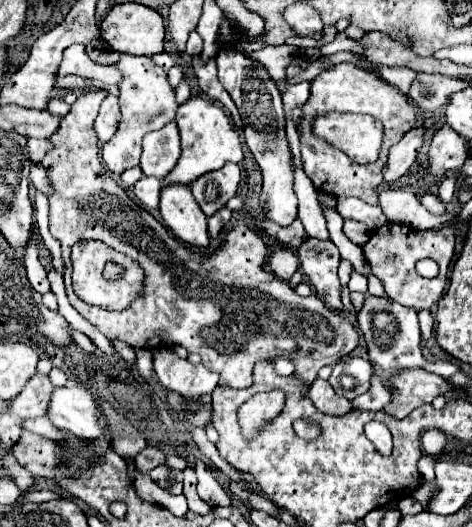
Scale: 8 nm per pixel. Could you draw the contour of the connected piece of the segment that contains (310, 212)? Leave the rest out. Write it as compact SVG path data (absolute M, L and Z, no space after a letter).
M296 168L296 174L294 174L294 192L298 196L298 218L304 224L306 234L318 240L330 240L324 210L316 200L318 190L300 168Z

